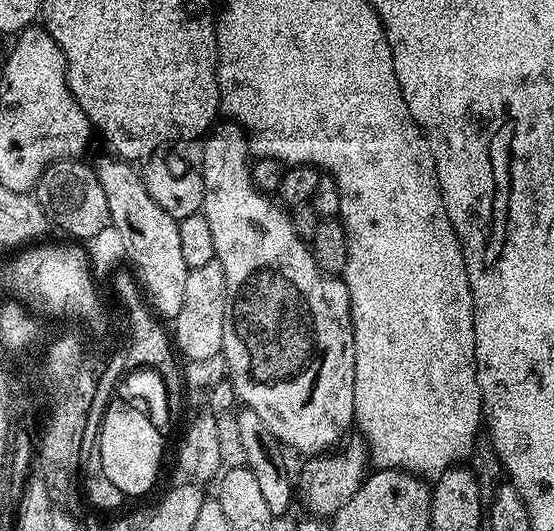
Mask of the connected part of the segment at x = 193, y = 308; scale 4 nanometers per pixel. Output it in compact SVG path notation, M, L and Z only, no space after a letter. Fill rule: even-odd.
M215 257L201 266L193 266L189 269L186 276L186 289L184 299L182 299L182 308L178 316L174 319L176 326L176 338L174 334L174 346L185 359L213 356L214 353L223 351L222 332L224 331L224 317L228 307L228 297L226 296L226 272L222 268L220 259Z

